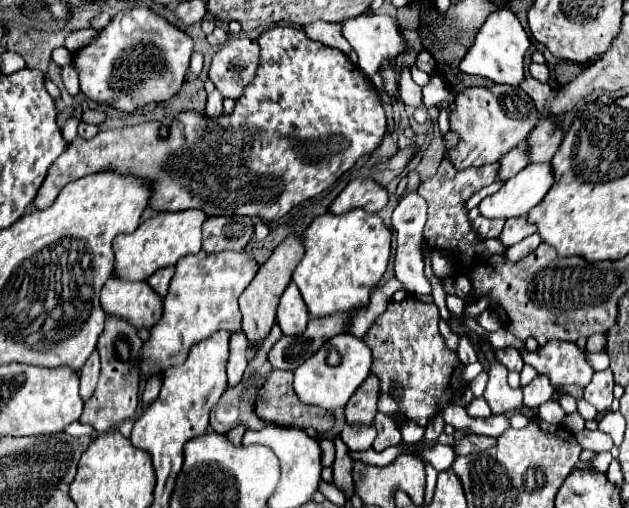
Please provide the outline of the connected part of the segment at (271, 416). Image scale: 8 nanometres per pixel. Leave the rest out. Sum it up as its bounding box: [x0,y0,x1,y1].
[256,370,324,426]

